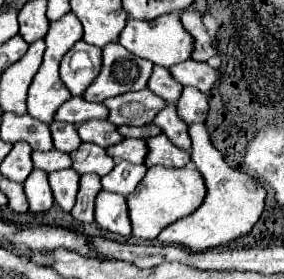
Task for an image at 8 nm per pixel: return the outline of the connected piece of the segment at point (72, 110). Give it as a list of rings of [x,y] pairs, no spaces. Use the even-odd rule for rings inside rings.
[[[71,97],[67,103],[59,107],[55,113],[55,121],[65,121],[73,125],[81,125],[89,119],[107,119],[107,107],[103,103],[89,103],[83,97]]]

